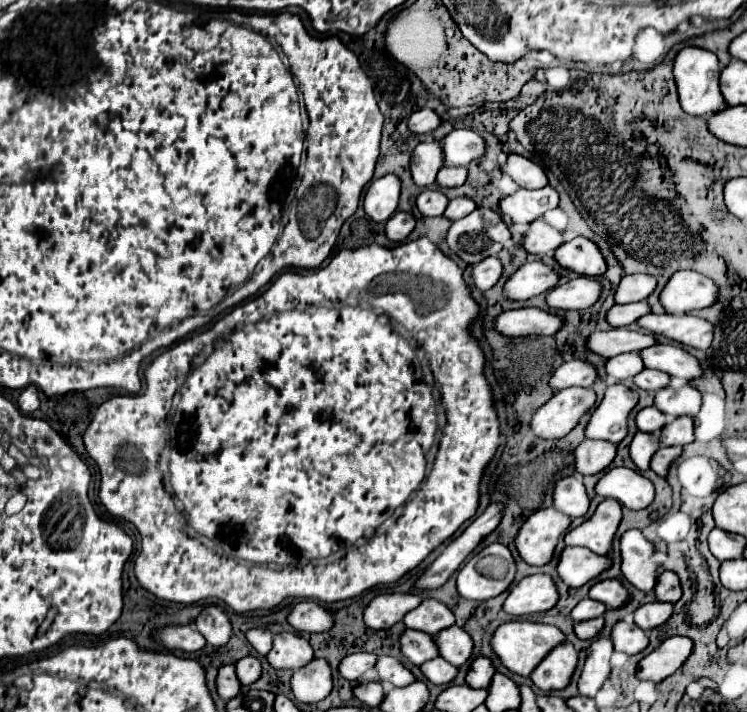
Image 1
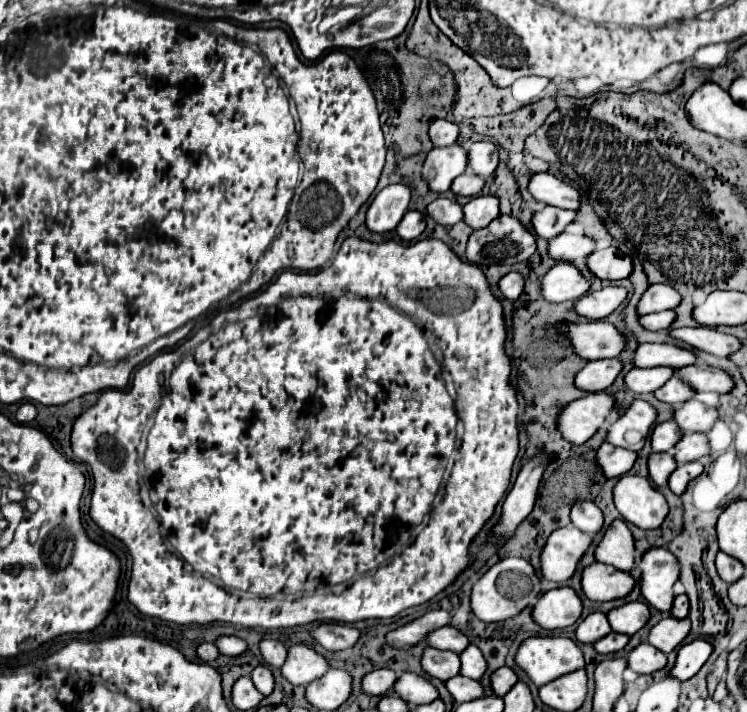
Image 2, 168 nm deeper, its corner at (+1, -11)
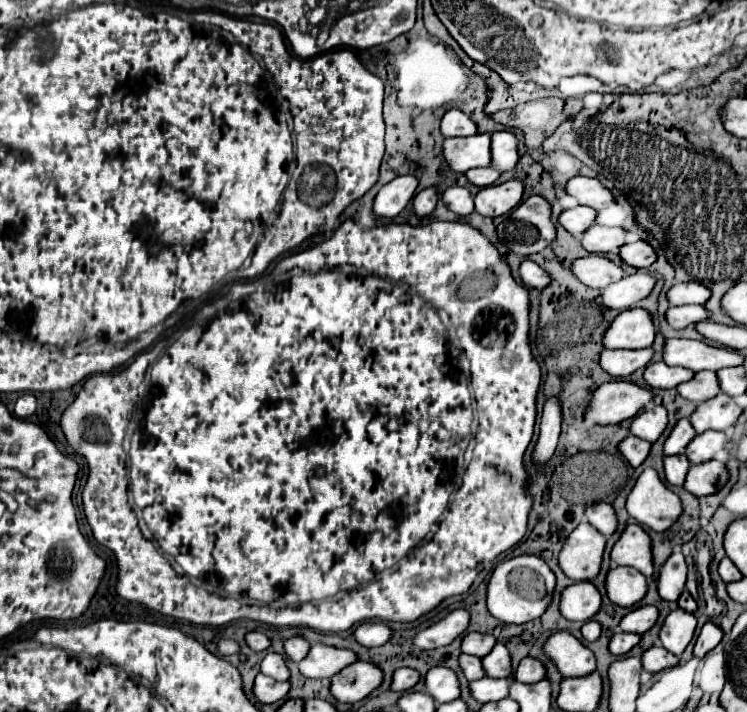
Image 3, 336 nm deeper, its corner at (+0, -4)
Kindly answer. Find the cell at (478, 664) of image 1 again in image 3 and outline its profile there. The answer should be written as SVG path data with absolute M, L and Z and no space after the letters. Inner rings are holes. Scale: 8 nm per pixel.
M531 657L521 659L521 663L515 671L515 681L521 681L521 683L535 683L535 681L541 681L543 677L545 677L543 663L537 659L531 659Z

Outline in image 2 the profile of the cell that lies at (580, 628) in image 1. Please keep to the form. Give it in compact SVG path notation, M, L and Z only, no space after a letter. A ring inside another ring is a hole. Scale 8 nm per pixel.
M610 632L610 634L604 636L602 640L594 642L594 648L596 648L596 652L600 652L600 654L614 654L614 652L620 652L628 642L630 642L630 636Z

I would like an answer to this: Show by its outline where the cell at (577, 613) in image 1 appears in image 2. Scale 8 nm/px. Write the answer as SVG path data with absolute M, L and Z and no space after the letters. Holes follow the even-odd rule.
M592 612L590 616L586 616L582 620L582 624L578 626L576 630L576 638L580 642L586 642L586 644L592 644L596 640L600 640L602 636L608 636L612 632L608 620L606 620L606 614L602 612Z

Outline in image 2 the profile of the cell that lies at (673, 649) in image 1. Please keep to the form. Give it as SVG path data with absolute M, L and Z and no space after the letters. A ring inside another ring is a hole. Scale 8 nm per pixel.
M694 640L690 644L684 644L678 652L672 676L680 678L680 680L692 678L704 666L704 662L712 654L712 650L714 650L714 646L706 640Z

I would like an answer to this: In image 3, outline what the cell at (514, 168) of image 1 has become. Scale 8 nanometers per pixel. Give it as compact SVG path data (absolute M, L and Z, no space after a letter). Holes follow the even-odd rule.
M571 177L565 185L565 193L575 197L579 205L587 205L593 209L603 209L607 205L613 203L613 195L607 187L601 185L599 179L591 179L591 177Z

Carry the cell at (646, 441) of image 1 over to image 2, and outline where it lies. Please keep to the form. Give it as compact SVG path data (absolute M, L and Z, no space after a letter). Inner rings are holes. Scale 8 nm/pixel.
M662 452L662 454L650 454L648 460L648 468L650 468L650 478L656 482L656 486L666 486L670 472L674 472L676 468L676 460L674 454Z

